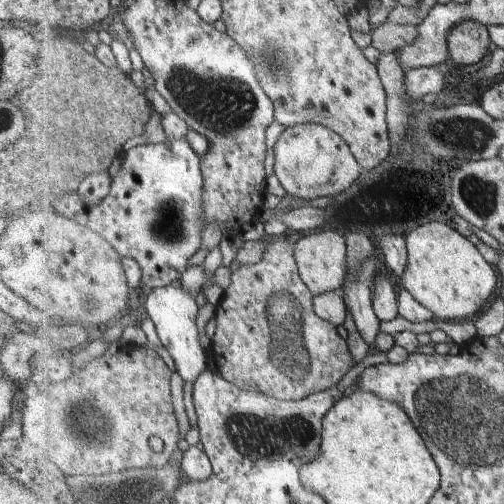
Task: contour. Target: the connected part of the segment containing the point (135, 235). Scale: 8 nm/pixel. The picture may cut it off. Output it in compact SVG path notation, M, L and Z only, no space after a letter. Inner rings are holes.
M187 138L166 140L156 145L142 144L133 147L123 155L123 166L117 178L113 180L113 190L99 204L99 232L107 236L107 241L121 256L131 257L141 265L143 284L149 288L167 286L183 276L191 256L201 246L201 234L204 229L203 211L203 172L201 172L200 154L192 147Z

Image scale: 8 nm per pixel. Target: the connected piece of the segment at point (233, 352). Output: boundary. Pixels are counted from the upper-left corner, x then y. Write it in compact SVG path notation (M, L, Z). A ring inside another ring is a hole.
M277 240L268 246L260 263L239 266L232 273L231 286L215 305L217 331L211 340L210 354L221 375L243 390L261 391L282 401L299 401L321 394L334 387L353 366L347 342L337 332L336 326L321 318L314 310L312 289L305 284L298 270L296 243Z

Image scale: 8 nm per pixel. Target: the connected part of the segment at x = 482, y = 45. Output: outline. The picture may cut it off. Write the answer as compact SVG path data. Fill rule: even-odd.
M475 19L460 22L448 34L448 50L454 68L481 62L491 46L488 26Z

